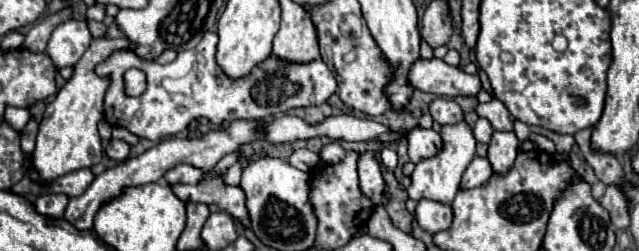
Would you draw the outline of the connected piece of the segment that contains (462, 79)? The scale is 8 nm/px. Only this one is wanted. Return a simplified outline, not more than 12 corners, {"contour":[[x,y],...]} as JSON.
{"contour":[[418,60],[412,86],[438,96],[478,96],[476,74],[444,60]]}

